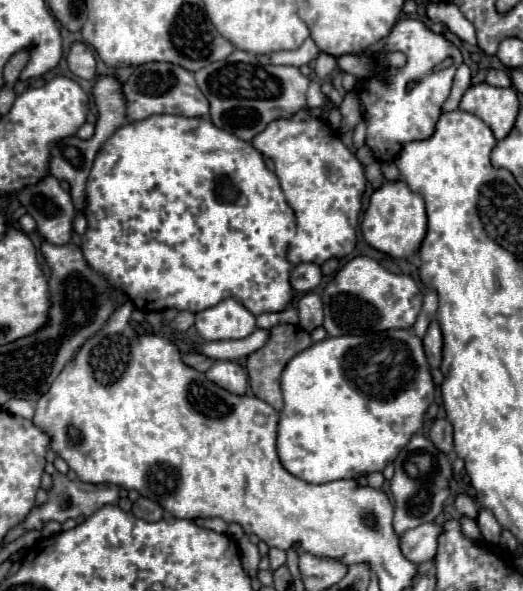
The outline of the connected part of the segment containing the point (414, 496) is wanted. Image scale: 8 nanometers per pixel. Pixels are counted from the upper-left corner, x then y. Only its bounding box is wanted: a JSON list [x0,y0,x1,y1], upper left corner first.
[390,433,452,533]

